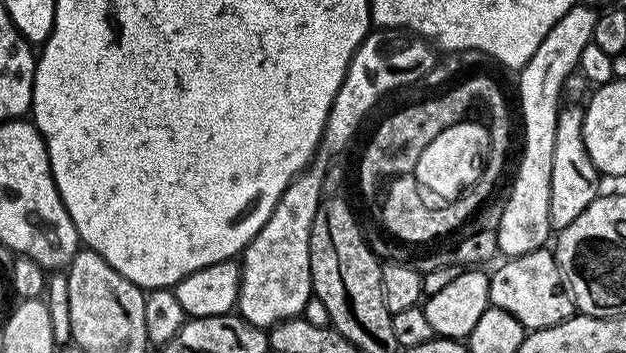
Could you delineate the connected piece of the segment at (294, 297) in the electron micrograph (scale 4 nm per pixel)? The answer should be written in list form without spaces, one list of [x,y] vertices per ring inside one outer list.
[[[381,28],[371,29],[366,35],[362,45],[352,56],[348,64],[348,72],[340,84],[340,92],[336,92],[336,100],[332,100],[332,108],[326,117],[322,139],[318,142],[316,157],[310,165],[297,174],[288,184],[288,188],[280,196],[272,216],[260,228],[260,232],[247,244],[240,255],[240,292],[238,293],[237,313],[245,322],[253,326],[269,328],[278,322],[289,318],[299,317],[305,311],[308,300],[312,297],[310,285],[310,233],[312,232],[312,220],[318,211],[318,205],[323,200],[321,185],[328,163],[349,144],[358,130],[358,125],[366,118],[366,113],[381,100],[385,94],[406,86],[409,82],[418,82],[425,79],[436,61],[436,50],[426,39],[411,34],[405,30],[384,30]]]

